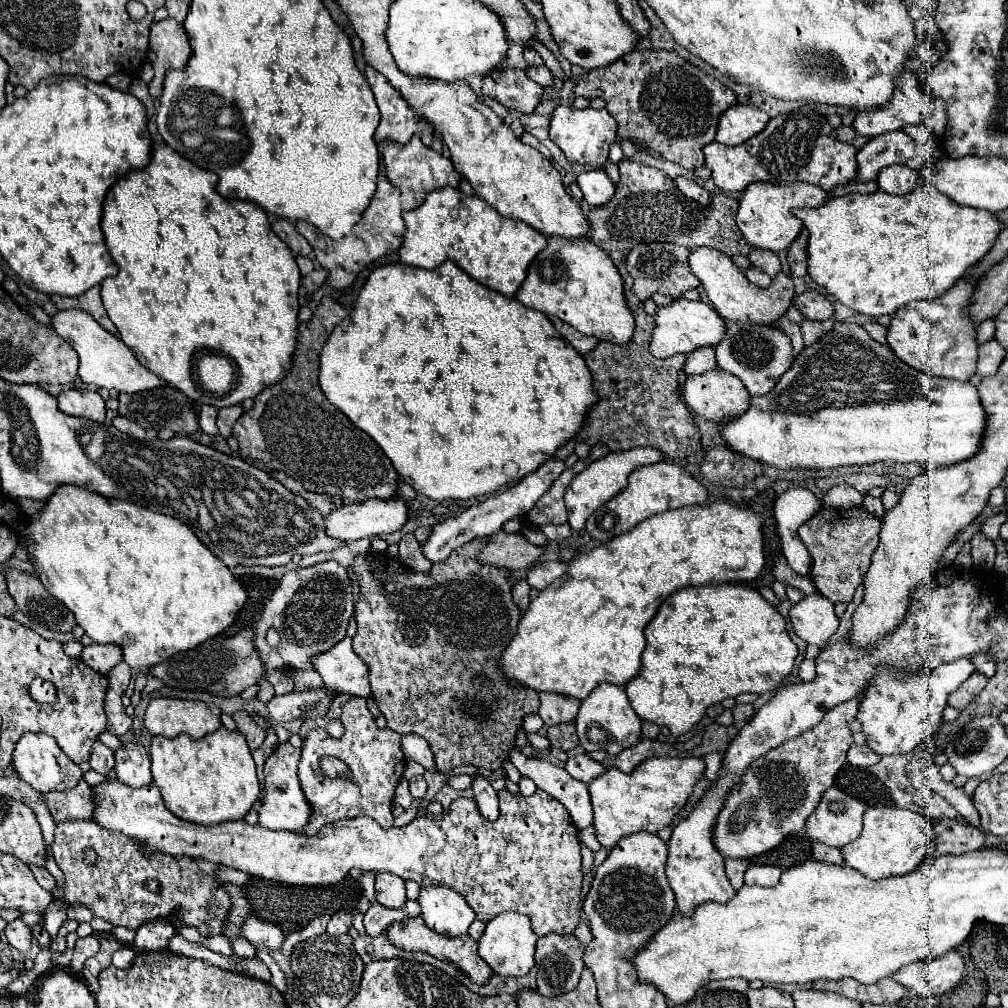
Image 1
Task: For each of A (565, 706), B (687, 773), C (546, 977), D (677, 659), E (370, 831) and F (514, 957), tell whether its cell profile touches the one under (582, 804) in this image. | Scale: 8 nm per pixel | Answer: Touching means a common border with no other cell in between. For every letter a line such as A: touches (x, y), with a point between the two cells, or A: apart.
A: apart
B: touches (590, 803)
C: apart
D: apart
E: touches (562, 804)
F: apart

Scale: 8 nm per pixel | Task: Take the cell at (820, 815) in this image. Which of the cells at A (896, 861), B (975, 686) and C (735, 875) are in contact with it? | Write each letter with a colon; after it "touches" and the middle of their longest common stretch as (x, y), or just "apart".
A: touches (861, 830)
B: apart
C: apart

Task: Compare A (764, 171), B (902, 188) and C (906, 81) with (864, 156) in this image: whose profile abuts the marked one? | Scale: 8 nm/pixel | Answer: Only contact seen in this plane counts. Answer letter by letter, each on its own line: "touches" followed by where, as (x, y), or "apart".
A: touches (856, 165)
B: touches (886, 167)
C: touches (886, 133)

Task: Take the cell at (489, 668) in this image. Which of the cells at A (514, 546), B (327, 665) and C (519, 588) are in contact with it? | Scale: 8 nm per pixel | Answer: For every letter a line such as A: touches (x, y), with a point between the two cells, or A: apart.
A: touches (485, 564)
B: touches (364, 664)
C: touches (514, 601)

